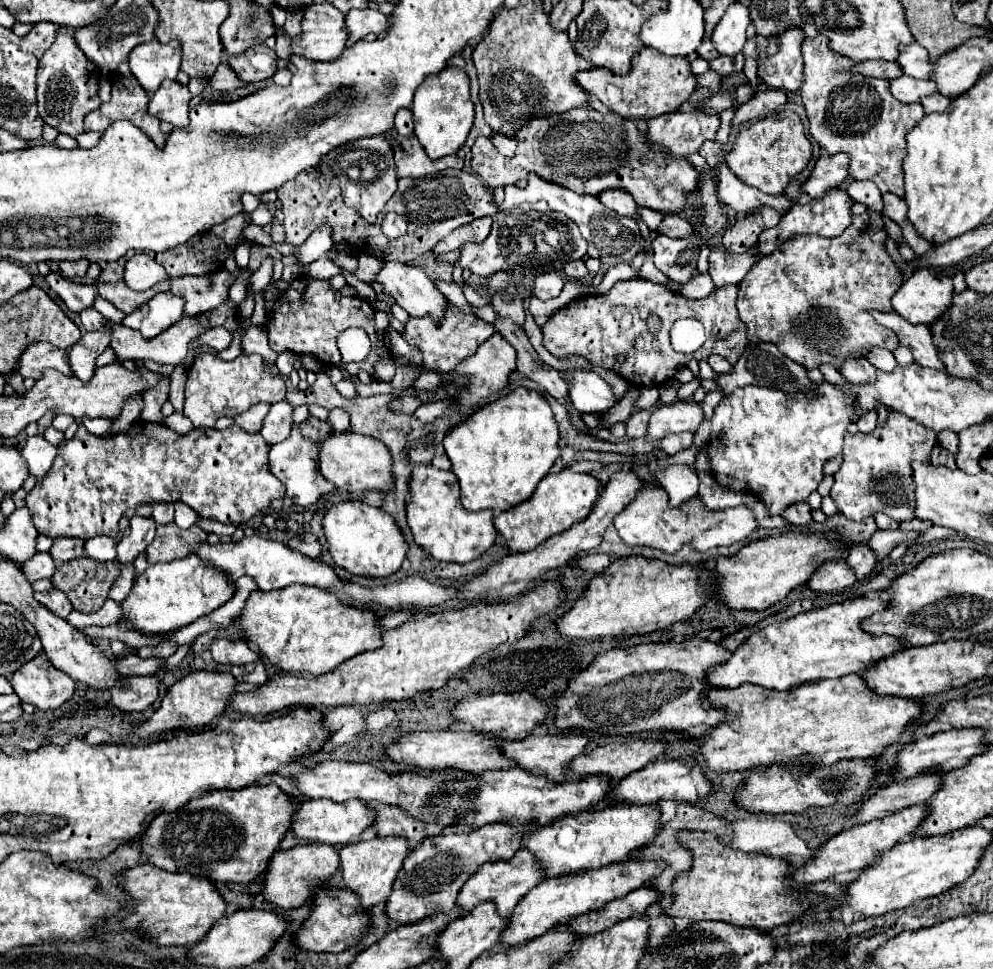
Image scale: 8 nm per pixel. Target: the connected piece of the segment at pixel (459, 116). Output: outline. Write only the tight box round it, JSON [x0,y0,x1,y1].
[411,67,475,159]

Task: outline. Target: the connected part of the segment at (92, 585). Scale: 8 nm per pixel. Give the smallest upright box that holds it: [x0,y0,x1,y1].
[51,557,119,613]

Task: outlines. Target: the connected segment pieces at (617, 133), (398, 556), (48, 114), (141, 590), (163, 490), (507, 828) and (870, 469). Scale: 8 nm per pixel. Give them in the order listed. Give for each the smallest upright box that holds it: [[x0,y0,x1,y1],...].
[[471,107,699,213],[323,501,407,577],[37,27,101,137],[121,555,235,633],[27,421,283,541],[387,825,533,925],[831,427,931,521]]

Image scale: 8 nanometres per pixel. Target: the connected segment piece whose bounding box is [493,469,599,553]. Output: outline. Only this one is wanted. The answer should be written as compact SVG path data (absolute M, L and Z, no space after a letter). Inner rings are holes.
M563 469L559 473L549 473L547 477L543 477L531 499L523 501L515 509L499 513L493 519L493 525L497 533L503 537L505 547L509 547L509 551L513 553L531 551L549 537L563 533L573 523L583 521L591 513L591 507L597 501L597 497L599 497L599 481L593 475Z

